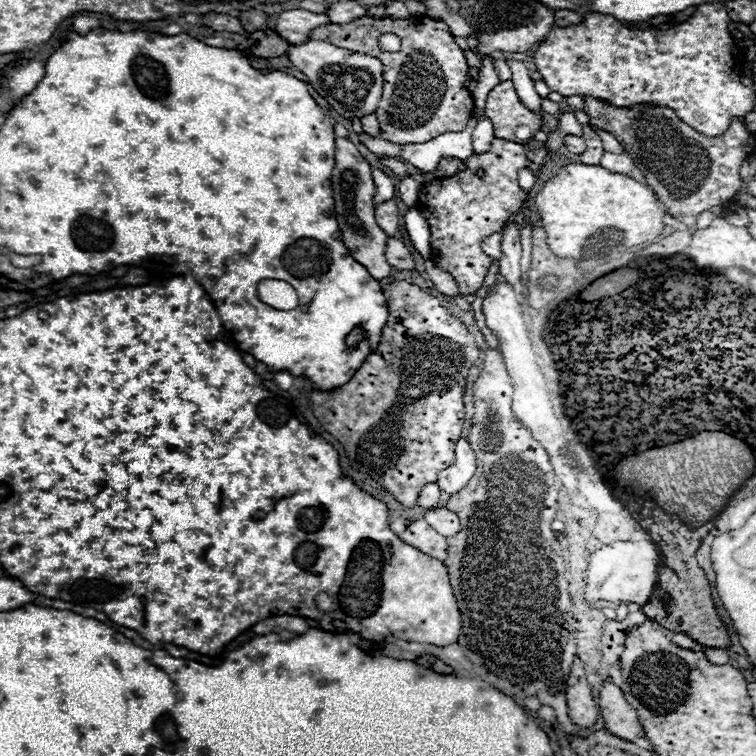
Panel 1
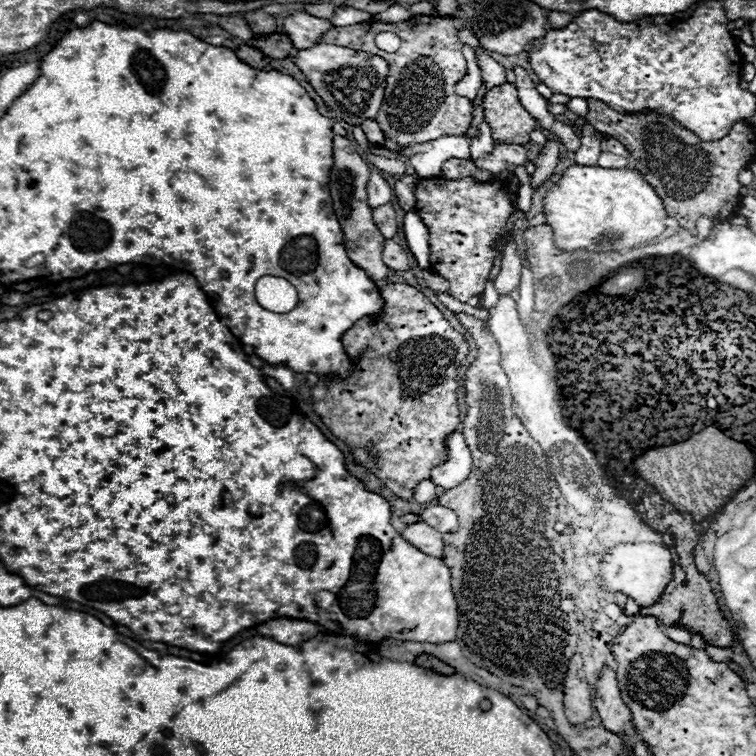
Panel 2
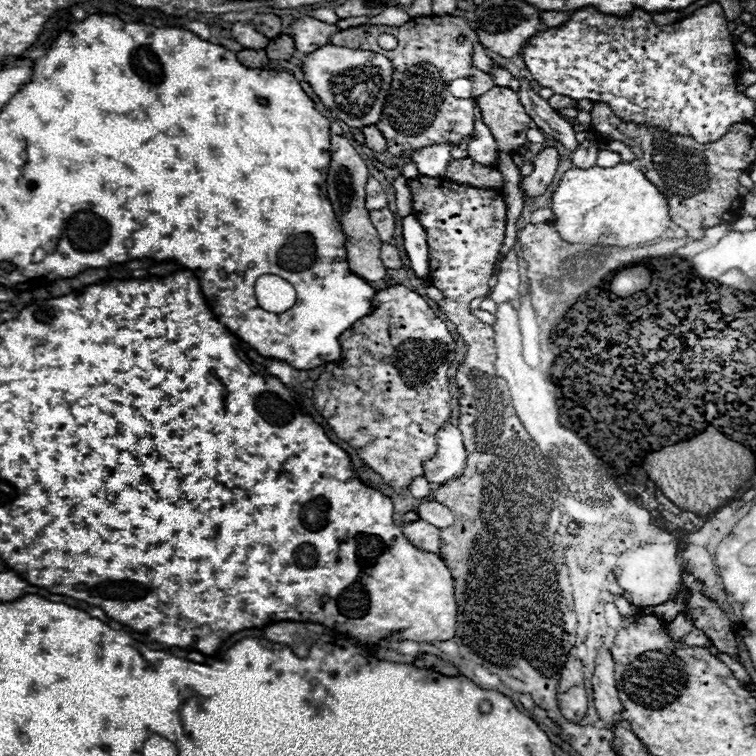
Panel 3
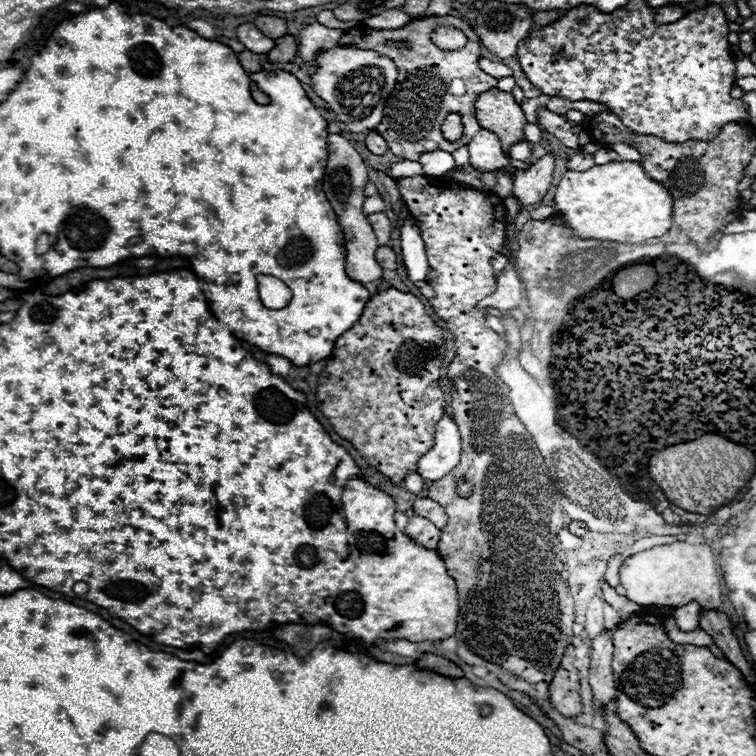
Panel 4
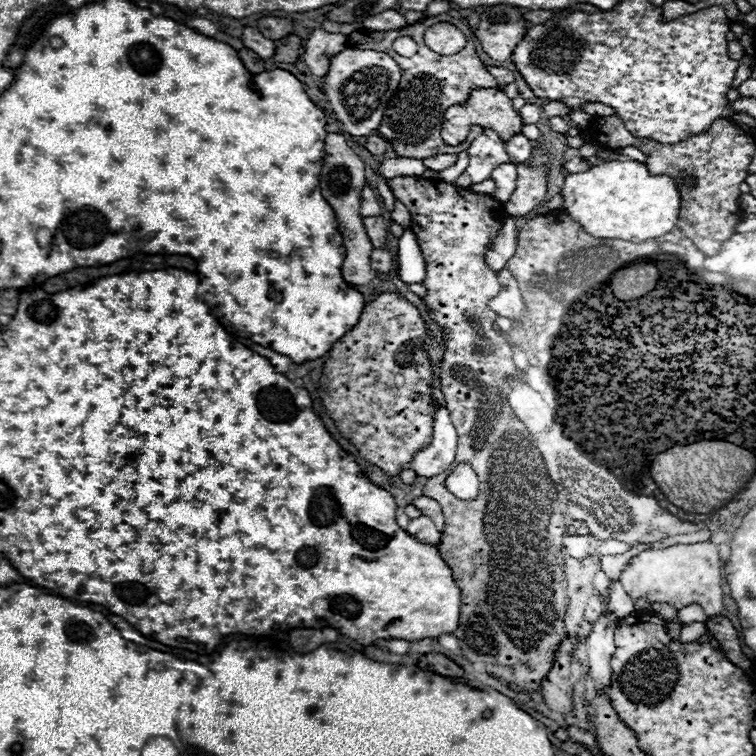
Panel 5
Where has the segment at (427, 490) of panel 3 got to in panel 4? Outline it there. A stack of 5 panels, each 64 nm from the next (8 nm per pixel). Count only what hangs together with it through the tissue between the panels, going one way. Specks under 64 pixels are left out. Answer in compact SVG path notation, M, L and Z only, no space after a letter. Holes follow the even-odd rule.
M414 472L414 474L408 474L406 476L406 480L404 480L404 488L408 490L408 492L412 492L412 494L418 494L418 492L422 492L422 488L424 488L424 480Z

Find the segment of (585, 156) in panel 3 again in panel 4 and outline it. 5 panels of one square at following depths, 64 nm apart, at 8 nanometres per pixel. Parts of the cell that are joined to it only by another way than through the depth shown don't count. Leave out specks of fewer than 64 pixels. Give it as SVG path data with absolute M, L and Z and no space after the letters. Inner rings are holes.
M578 150L570 160L568 160L568 168L570 170L588 170L594 166L594 154L584 154L582 150Z

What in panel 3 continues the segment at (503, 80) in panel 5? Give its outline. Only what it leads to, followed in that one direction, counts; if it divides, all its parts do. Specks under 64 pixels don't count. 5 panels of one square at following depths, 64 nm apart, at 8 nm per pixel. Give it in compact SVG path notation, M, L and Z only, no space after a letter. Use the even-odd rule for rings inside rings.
M474 44L474 54L472 54L472 58L474 58L474 66L476 66L478 70L482 70L482 72L490 72L490 68L492 68L494 62L484 54L482 44Z

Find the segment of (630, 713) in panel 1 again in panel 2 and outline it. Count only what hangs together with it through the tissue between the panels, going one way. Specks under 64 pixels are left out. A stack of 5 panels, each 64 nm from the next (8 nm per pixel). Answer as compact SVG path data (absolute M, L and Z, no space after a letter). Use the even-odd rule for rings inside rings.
M604 668L600 672L600 678L596 684L596 694L594 694L594 708L598 710L606 730L610 730L614 734L624 734L624 736L630 730L634 730L632 712L624 704L618 682L616 682L616 674L610 668Z

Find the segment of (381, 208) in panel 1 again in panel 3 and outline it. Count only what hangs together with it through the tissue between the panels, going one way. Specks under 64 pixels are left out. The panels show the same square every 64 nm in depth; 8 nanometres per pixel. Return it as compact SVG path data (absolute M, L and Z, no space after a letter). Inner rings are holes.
M386 206L386 208L382 208L382 210L372 210L372 212L370 212L370 218L372 218L372 224L374 224L374 228L378 230L382 242L390 242L392 236L394 236L394 226L396 226L394 212Z

